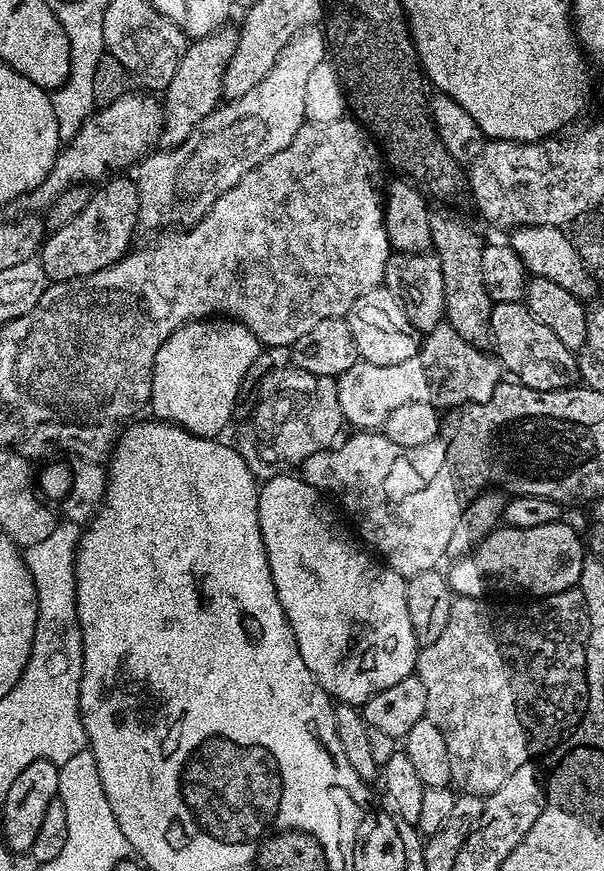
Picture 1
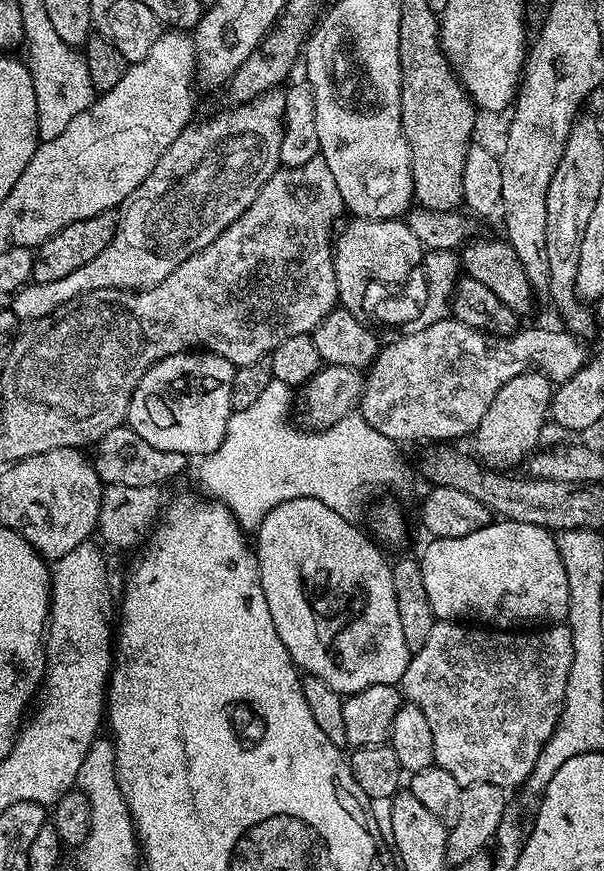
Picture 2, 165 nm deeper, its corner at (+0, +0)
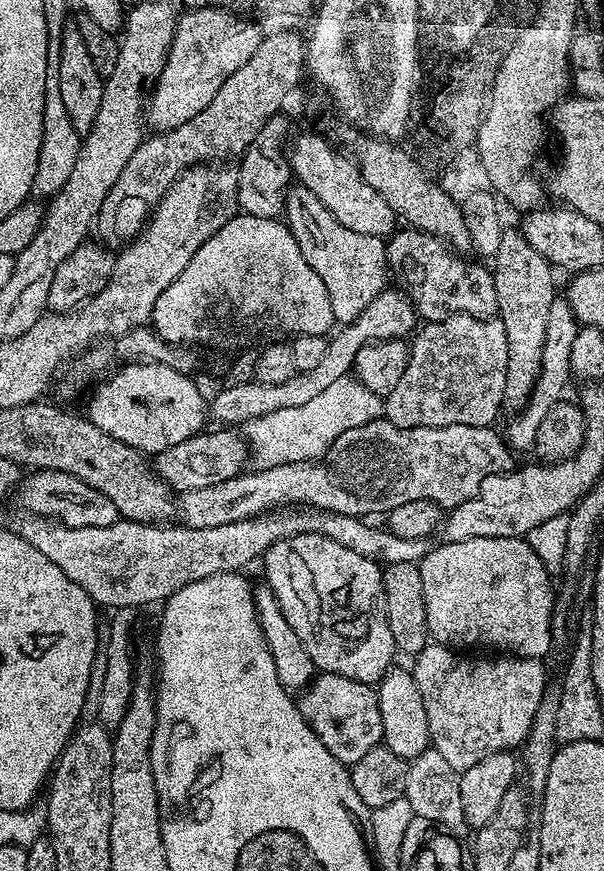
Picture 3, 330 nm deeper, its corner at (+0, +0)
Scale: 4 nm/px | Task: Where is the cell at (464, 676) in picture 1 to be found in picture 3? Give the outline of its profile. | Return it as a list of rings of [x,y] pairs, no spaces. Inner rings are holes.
[[[429,642],[414,657],[414,666],[410,671],[414,682],[418,682],[418,690],[422,694],[422,702],[426,702],[426,722],[430,726],[430,744],[454,766],[456,772],[465,772],[474,762],[486,758],[490,754],[516,750],[523,745],[530,734],[531,722],[537,713],[538,704],[549,687],[548,672],[544,669],[543,659],[535,660],[529,656],[511,654],[493,655],[493,660],[479,660],[479,655],[465,654],[446,644]]]

